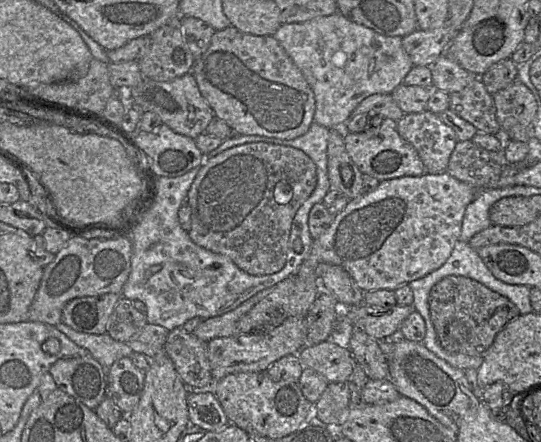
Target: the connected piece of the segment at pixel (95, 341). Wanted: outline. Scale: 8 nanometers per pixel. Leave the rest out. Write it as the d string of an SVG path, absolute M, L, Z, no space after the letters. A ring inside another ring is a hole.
M59 323L55 327L76 345L86 349L105 370L109 370L111 365L122 357L131 358L134 353L127 343L116 341L107 333L83 333L63 323Z

